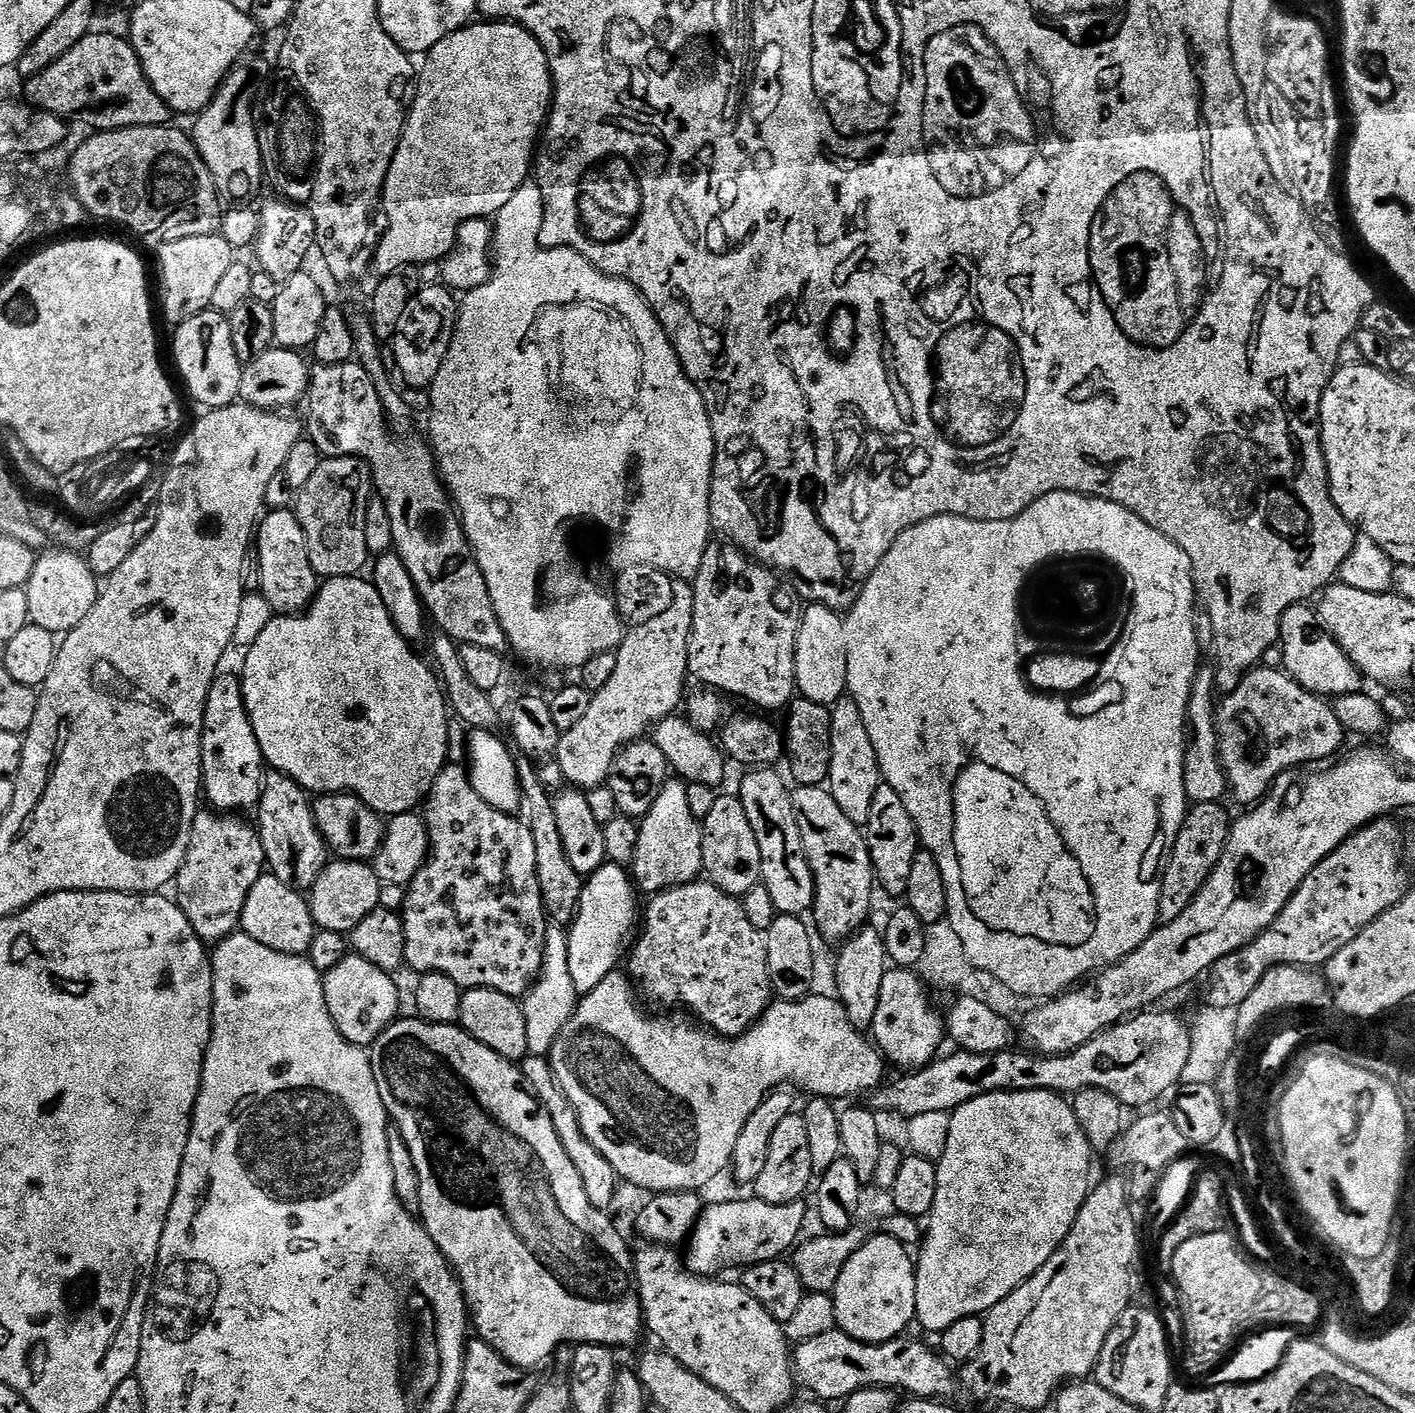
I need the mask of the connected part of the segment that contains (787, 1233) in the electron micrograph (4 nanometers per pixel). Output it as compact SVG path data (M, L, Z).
M755 1198L726 1202L724 1205L707 1205L686 1241L688 1253L682 1256L684 1267L693 1276L716 1278L727 1268L740 1270L750 1264L781 1259L791 1253L801 1239L800 1231L804 1228L802 1205L800 1202L767 1204Z

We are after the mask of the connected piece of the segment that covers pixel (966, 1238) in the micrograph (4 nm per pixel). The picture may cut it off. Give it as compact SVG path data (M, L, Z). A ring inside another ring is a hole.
M1022 1090L1021 1092L995 1092L982 1094L962 1106L950 1115L950 1138L946 1138L946 1154L936 1164L938 1174L938 1191L934 1193L934 1206L926 1217L926 1231L919 1245L920 1257L915 1257L917 1280L917 1308L915 1323L921 1324L928 1332L939 1334L944 1332L958 1318L967 1316L983 1317L991 1308L998 1306L1002 1298L1009 1296L1022 1282L1026 1282L1062 1246L1062 1242L1072 1233L1074 1218L1078 1218L1078 1210L1086 1202L1090 1191L1088 1175L1092 1172L1094 1153L1078 1118L1074 1114L1071 1103L1059 1092L1046 1090Z

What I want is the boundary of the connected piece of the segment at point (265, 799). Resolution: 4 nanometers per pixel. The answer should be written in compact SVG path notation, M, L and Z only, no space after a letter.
M265 771L264 785L254 809L255 816L254 827L260 835L267 871L296 892L307 893L330 863L330 849L318 830L318 822L314 822L309 793L286 773Z

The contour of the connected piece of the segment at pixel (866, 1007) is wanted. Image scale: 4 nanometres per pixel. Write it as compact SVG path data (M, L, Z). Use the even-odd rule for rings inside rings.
M865 926L843 941L840 957L836 960L835 999L846 1010L846 1018L859 1030L871 1029L874 1013L878 1010L878 994L882 994L882 978L889 971L890 961L884 949L884 938L879 927Z

